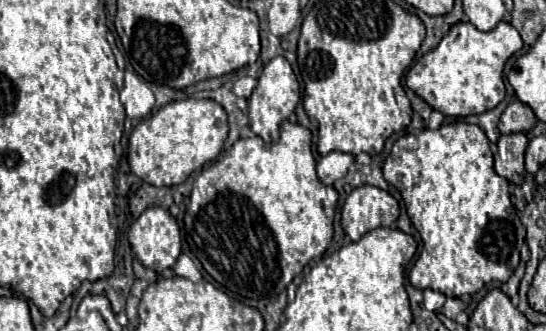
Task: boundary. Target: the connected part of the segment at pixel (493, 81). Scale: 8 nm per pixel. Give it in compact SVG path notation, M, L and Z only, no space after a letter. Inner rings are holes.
M458 22L440 40L440 44L424 54L406 74L406 86L426 100L434 110L444 116L470 116L492 110L506 94L502 70L506 60L522 48L518 30L500 22L490 32L480 32L470 22Z

